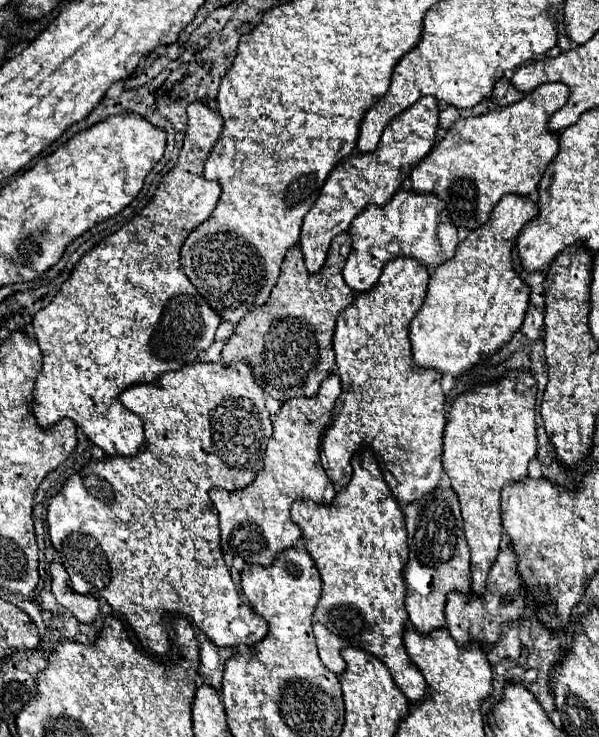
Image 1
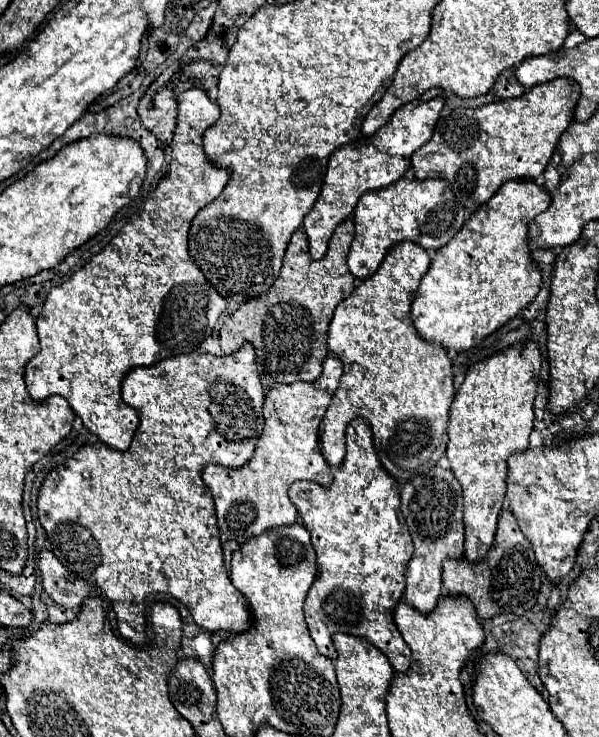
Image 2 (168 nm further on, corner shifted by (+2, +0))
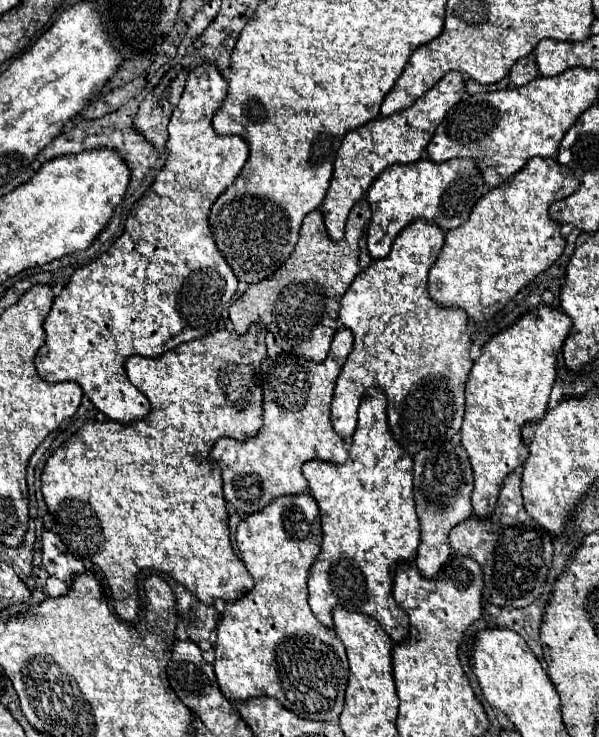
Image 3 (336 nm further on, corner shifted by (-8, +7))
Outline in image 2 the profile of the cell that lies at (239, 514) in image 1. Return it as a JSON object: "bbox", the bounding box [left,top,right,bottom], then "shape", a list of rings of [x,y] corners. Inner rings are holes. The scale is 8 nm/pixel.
{"bbox":[202,355,342,543],"shape":[[[328,355],[322,363],[322,375],[314,383],[292,383],[292,385],[272,385],[264,401],[264,433],[258,439],[254,457],[246,467],[224,469],[208,465],[202,473],[206,487],[212,493],[218,529],[220,533],[236,543],[246,543],[264,531],[292,525],[294,505],[288,499],[288,489],[296,481],[314,481],[322,487],[332,483],[332,467],[324,461],[318,445],[318,427],[324,411],[342,377],[342,363],[336,355]]]}

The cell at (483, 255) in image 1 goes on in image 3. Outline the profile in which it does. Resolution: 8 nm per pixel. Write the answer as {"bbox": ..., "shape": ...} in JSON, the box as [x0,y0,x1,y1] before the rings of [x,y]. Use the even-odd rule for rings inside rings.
{"bbox":[428,158,580,322],"shape":[[[530,158],[520,172],[482,196],[472,208],[470,218],[460,228],[446,232],[446,242],[428,276],[432,300],[444,306],[458,306],[476,322],[484,322],[484,316],[494,316],[502,310],[528,282],[550,268],[564,252],[566,238],[560,232],[562,226],[550,218],[548,208],[556,200],[574,194],[578,186],[580,184],[574,172],[562,166],[556,158]]]}

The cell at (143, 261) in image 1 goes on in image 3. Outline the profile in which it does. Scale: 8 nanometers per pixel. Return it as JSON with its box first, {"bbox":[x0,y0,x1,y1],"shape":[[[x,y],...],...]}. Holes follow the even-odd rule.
{"bbox":[36,64,248,422],"shape":[[[202,64],[198,68],[194,68],[190,74],[188,74],[188,80],[186,80],[186,90],[178,102],[178,106],[174,108],[172,116],[170,116],[170,122],[168,122],[168,140],[166,140],[166,152],[168,152],[168,158],[166,158],[166,164],[162,166],[162,170],[156,174],[152,186],[148,188],[148,192],[136,202],[136,206],[132,208],[132,212],[128,214],[128,220],[126,220],[126,228],[124,228],[124,234],[108,248],[108,252],[104,252],[100,258],[96,258],[94,262],[78,268],[70,282],[64,286],[64,290],[60,292],[60,296],[56,296],[54,304],[52,304],[52,310],[50,314],[46,316],[44,320],[44,332],[46,332],[46,340],[42,344],[42,348],[38,350],[36,354],[36,370],[38,374],[46,380],[46,382],[66,382],[66,380],[72,380],[72,382],[78,382],[80,388],[84,390],[84,394],[92,400],[92,404],[104,412],[110,420],[116,420],[116,422],[132,422],[132,420],[142,420],[148,412],[150,412],[150,402],[148,398],[132,384],[128,382],[126,378],[126,370],[124,370],[124,362],[128,356],[160,356],[164,352],[168,352],[168,348],[176,348],[178,344],[182,342],[190,342],[194,338],[202,338],[206,334],[210,334],[212,330],[216,330],[218,326],[218,320],[222,318],[226,306],[232,302],[234,298],[234,292],[236,292],[236,286],[238,286],[238,280],[232,272],[232,268],[228,268],[228,262],[220,256],[220,250],[216,248],[216,242],[212,238],[212,232],[210,232],[210,224],[208,224],[208,214],[210,214],[210,208],[212,204],[216,202],[216,198],[228,188],[234,184],[234,180],[238,178],[240,170],[244,168],[246,160],[248,160],[248,142],[240,136],[220,136],[214,132],[212,128],[212,116],[214,116],[214,110],[222,104],[222,100],[226,98],[226,88],[228,88],[228,82],[222,78],[222,74],[218,72],[218,68],[214,64]]]}

